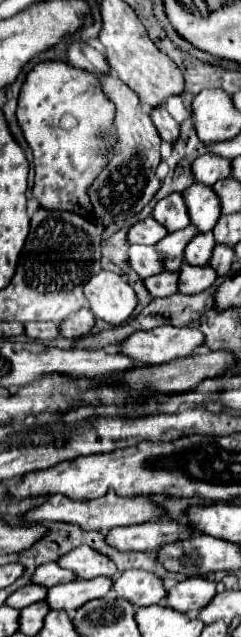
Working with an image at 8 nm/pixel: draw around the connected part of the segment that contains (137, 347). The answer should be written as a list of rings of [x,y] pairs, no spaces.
[[[164,325],[148,333],[134,333],[122,343],[122,351],[138,363],[162,365],[194,355],[200,345],[204,345],[204,335],[198,329]]]

